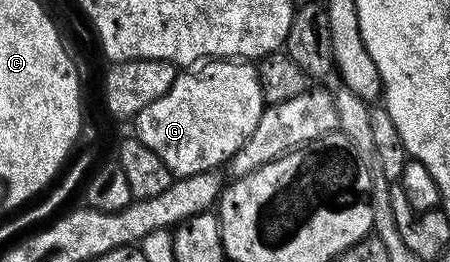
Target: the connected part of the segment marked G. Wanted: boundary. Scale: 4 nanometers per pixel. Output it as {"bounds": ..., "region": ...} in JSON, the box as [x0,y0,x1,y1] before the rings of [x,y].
{"bounds":[136,60,267,178],"region":[[[210,60],[197,72],[179,73],[176,84],[172,84],[169,92],[164,96],[160,96],[160,100],[156,100],[156,104],[148,104],[148,108],[144,108],[144,112],[138,114],[136,119],[136,125],[138,125],[136,137],[139,142],[144,144],[144,148],[152,148],[152,152],[156,152],[156,156],[160,156],[160,160],[164,160],[164,164],[168,164],[170,171],[178,178],[191,178],[197,174],[208,174],[225,167],[230,159],[236,156],[236,152],[240,152],[240,148],[244,148],[244,144],[248,144],[252,132],[256,132],[256,124],[260,124],[262,114],[266,111],[267,105],[266,98],[262,95],[262,89],[260,88],[257,65],[251,64],[246,60]]]}

